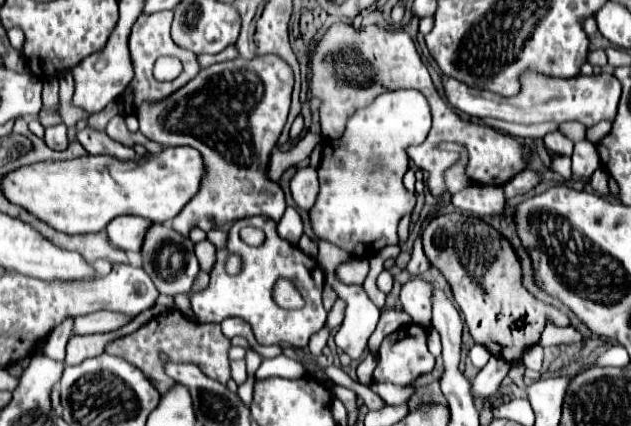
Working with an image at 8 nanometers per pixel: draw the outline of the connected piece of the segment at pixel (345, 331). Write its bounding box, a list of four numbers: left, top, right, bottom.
[326,274,380,360]

